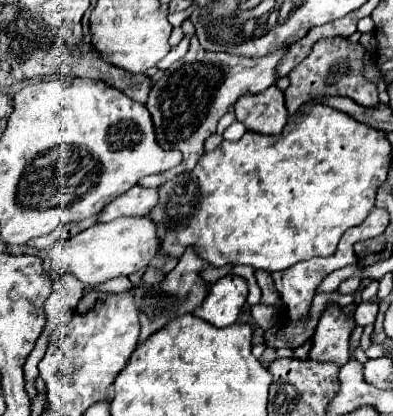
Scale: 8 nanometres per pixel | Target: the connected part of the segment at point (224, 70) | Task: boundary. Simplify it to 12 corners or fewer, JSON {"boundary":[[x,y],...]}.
{"boundary":[[283,45],[265,57],[205,51],[155,81],[147,101],[179,167],[139,183],[191,171],[205,139],[243,93],[275,85]]}

